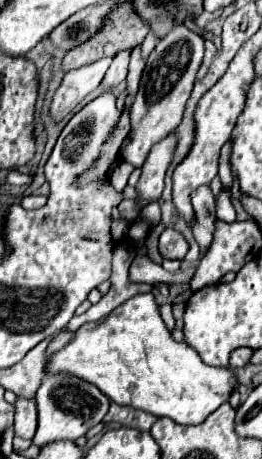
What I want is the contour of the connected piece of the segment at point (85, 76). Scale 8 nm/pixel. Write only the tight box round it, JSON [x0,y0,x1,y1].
[49,58,111,122]

